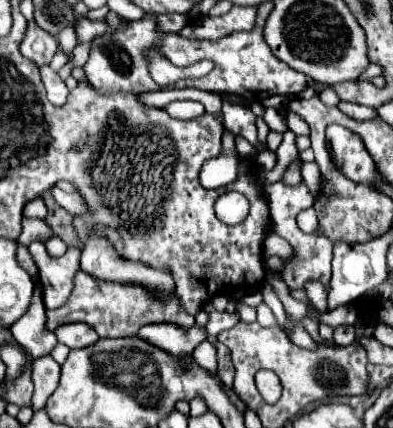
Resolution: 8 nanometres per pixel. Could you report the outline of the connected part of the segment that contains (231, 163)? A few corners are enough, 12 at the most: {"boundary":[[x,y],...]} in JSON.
{"boundary":[[223,126],[220,156],[204,162],[200,182],[208,190],[238,180],[234,134]]}

